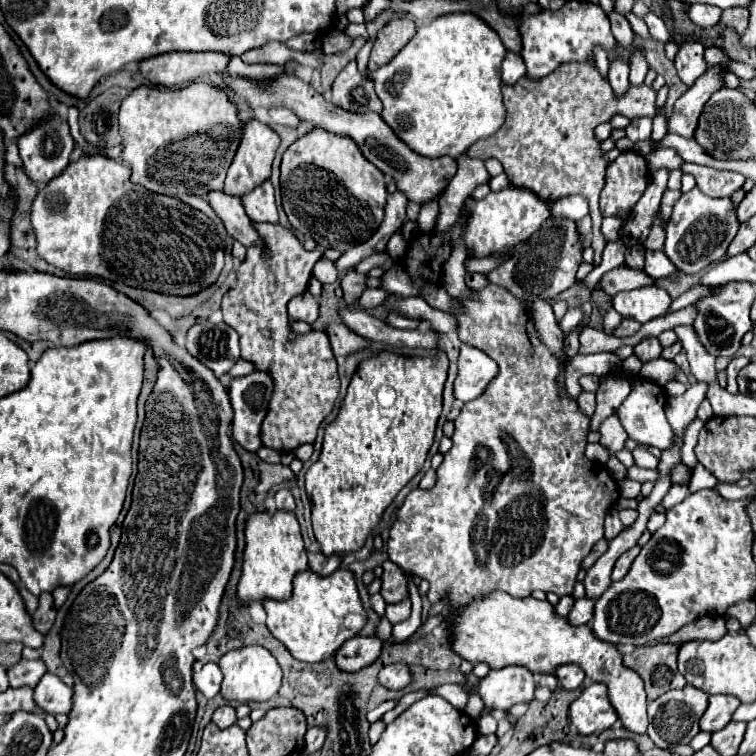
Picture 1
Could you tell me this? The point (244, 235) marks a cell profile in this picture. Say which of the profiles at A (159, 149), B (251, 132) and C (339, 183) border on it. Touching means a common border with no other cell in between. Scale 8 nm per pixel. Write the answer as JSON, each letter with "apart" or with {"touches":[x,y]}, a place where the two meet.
{"A":{"touches":[212,190]},"B":{"touches":[230,194]},"C":"apart"}

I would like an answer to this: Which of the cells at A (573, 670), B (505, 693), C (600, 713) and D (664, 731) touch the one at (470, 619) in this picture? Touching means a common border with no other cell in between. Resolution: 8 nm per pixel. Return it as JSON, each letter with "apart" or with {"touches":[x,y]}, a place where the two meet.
{"A":{"touches":[576,665]},"B":{"touches":[515,664]},"C":{"touches":[608,696]},"D":{"touches":[647,718]}}

